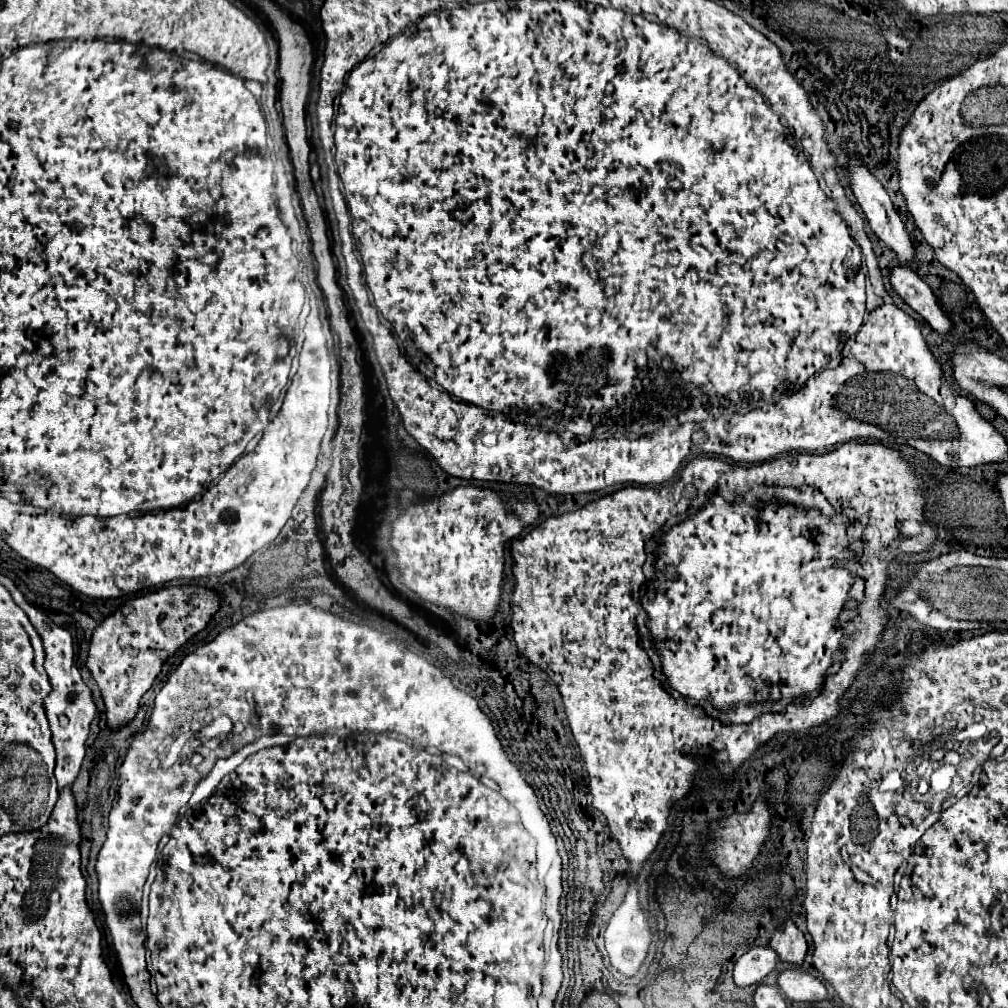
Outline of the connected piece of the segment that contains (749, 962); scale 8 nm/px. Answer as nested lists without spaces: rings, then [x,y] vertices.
[[[753,947],[735,961],[733,979],[739,987],[759,985],[777,965],[777,953],[771,947]]]

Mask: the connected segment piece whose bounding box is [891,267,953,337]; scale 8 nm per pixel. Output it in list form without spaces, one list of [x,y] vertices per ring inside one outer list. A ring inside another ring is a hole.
[[[895,267],[891,271],[891,285],[901,295],[901,299],[915,309],[941,337],[953,331],[953,321],[941,311],[937,305],[937,299],[927,283],[919,279],[919,275],[913,269]]]

